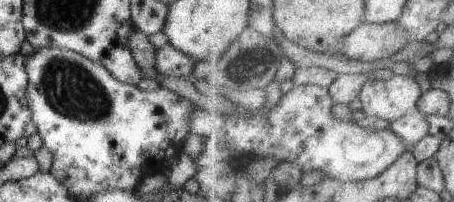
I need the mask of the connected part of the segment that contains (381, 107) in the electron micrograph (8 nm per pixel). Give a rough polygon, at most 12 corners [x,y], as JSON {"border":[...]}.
{"border":[[411,75],[368,81],[364,114],[391,124],[416,111],[422,86]]}

